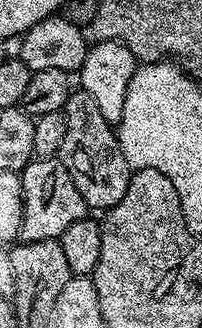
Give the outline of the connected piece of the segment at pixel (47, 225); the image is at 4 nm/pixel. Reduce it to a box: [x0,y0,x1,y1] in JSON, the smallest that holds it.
[20,158,86,242]

